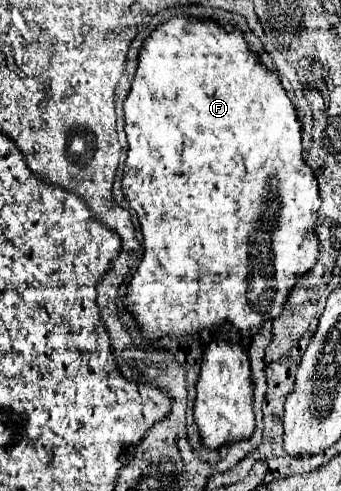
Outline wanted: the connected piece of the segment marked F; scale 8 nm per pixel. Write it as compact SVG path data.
M172 17L170 21L162 23L156 31L152 31L152 35L144 41L138 57L138 71L132 81L130 95L124 101L124 113L126 113L126 137L130 149L124 165L122 191L126 201L138 215L144 237L144 255L132 281L128 283L128 291L122 303L126 311L132 313L134 319L138 321L142 341L146 345L158 341L160 337L186 341L192 335L200 335L204 329L216 333L224 323L230 323L240 333L242 339L246 341L252 339L264 327L266 321L278 319L286 299L290 297L290 291L296 285L296 279L306 275L316 265L320 253L316 235L318 207L322 205L318 197L318 183L312 169L302 159L300 123L296 117L296 109L288 99L278 75L260 65L258 57L248 49L242 31L236 29L234 25L228 25L226 29L216 21L194 21L190 17Z

